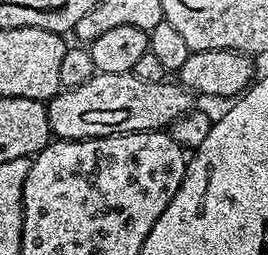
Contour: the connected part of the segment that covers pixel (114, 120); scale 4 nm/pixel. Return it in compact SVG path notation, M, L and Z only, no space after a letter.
M96 73L82 87L61 89L48 102L48 118L53 134L61 141L85 141L113 137L119 133L164 131L192 109L193 94L175 80L146 83L131 73Z

